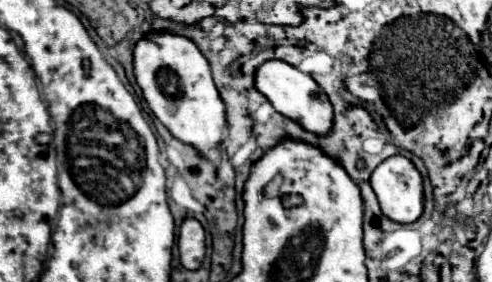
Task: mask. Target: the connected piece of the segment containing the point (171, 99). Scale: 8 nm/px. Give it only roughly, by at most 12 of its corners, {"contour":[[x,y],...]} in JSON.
{"contour":[[151,33],[135,77],[155,117],[199,155],[225,103],[197,45]]}

